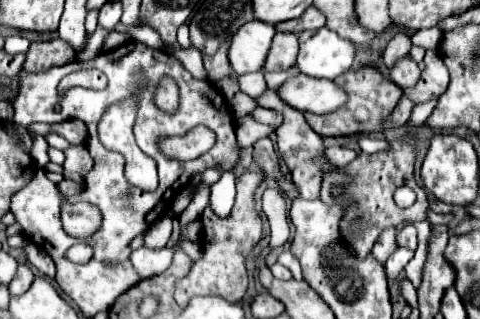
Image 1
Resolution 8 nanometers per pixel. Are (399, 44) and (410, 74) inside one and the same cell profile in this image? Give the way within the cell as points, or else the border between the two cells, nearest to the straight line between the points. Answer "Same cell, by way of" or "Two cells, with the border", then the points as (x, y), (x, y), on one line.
Two cells, with the border (389, 69), (391, 69), (399, 60), (407, 57)

